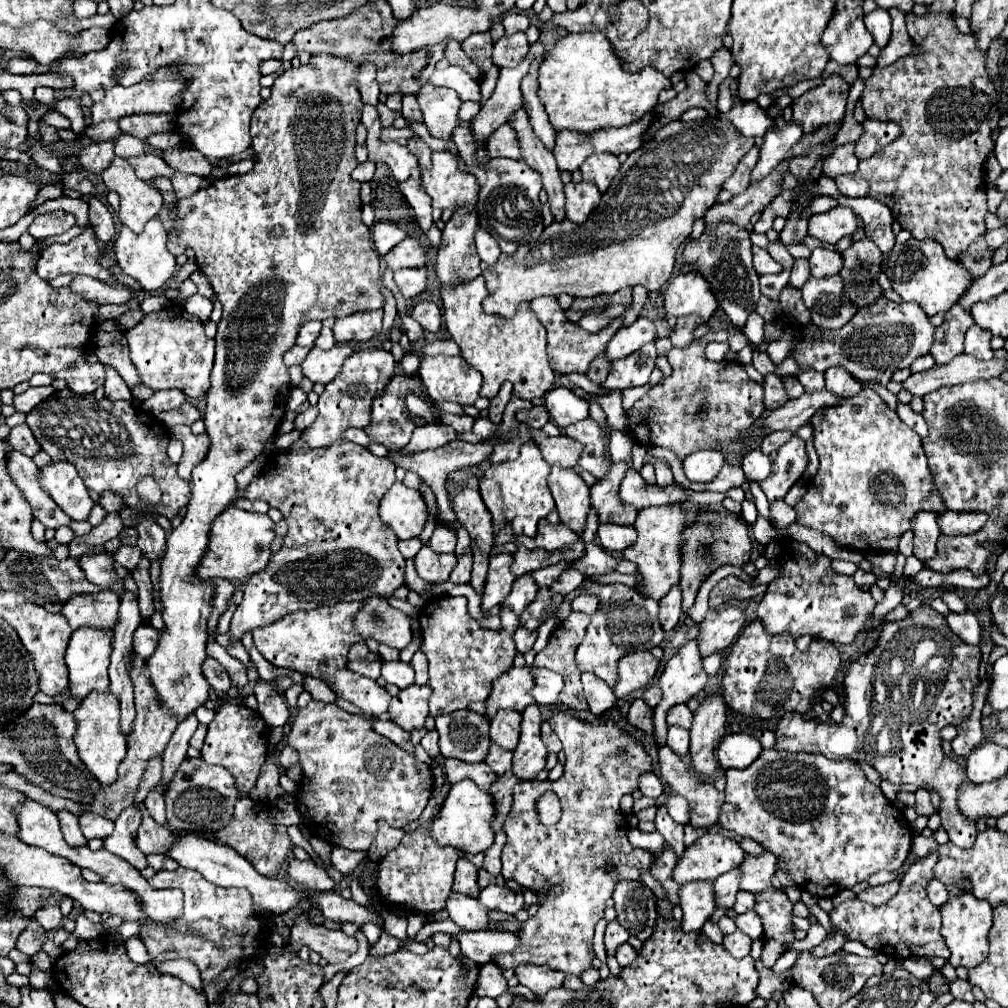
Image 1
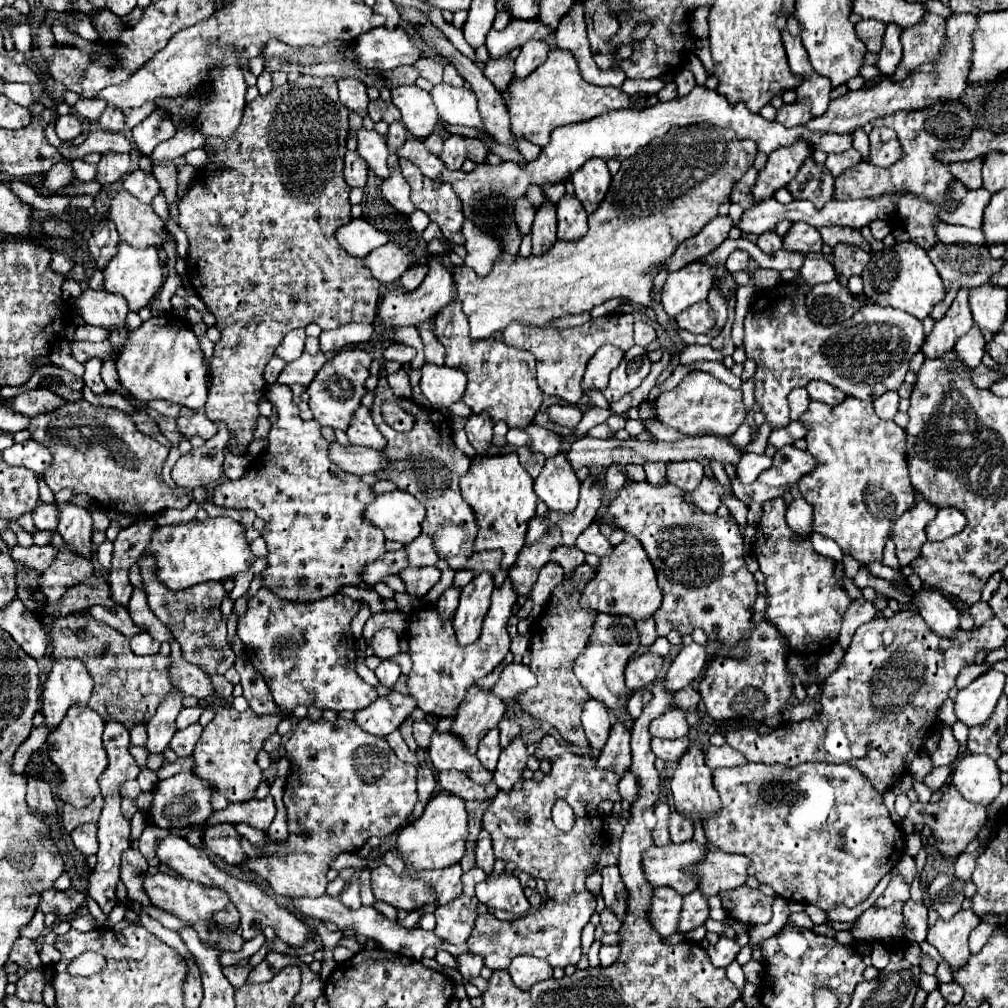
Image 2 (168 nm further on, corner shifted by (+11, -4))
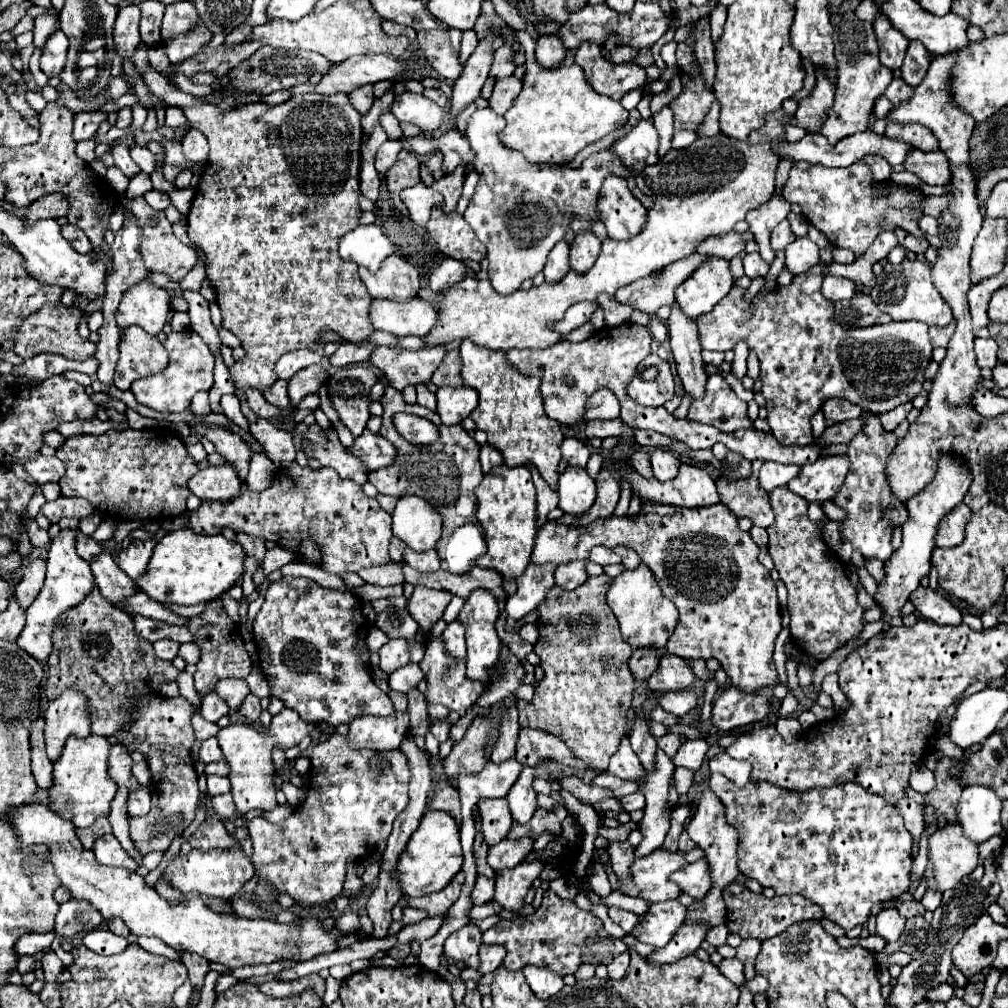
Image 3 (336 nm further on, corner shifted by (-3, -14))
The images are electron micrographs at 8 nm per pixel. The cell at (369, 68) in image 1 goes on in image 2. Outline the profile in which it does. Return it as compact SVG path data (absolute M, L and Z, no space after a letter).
M344 78L344 80L338 80L338 90L340 90L340 102L344 106L348 106L348 110L354 110L354 112L362 114L364 128L372 130L374 122L368 116L368 102L370 100L368 100L364 82L356 80L356 78Z

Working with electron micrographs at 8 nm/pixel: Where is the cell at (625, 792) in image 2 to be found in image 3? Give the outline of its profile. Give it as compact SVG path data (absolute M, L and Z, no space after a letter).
M642 792L628 794L626 798L622 798L622 800L620 800L620 804L622 804L622 806L624 806L624 810L628 810L628 812L644 810L644 798L642 798Z

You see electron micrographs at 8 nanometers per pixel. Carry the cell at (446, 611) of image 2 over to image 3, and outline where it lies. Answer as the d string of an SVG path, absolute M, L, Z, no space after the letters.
M452 620L446 630L442 632L442 640L446 642L446 648L452 656L464 658L466 656L466 638L464 638L464 626L458 620Z

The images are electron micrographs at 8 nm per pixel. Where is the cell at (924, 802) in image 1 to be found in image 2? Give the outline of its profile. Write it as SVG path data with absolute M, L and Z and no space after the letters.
M950 788L936 804L922 804L922 802L912 804L908 816L904 818L904 828L914 828L914 824L928 824L932 830L936 850L946 858L956 858L966 850L968 842L974 840L982 830L982 826L986 824L986 808L976 808L976 804L964 800L956 792L956 788Z

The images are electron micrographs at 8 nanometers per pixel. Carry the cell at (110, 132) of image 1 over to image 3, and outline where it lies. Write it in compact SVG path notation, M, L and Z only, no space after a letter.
M78 112L74 118L74 140L90 140L96 134L98 124L102 120L106 120L106 114L102 112Z

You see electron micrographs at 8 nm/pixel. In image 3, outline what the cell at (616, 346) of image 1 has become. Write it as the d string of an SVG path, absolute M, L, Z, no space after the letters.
M596 390L586 404L584 420L612 420L620 416L620 402L612 390Z

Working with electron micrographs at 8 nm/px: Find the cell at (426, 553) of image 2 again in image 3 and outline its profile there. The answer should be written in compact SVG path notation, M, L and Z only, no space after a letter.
M406 550L404 552L404 562L420 572L434 572L440 568L440 558L436 554L436 550L426 550L426 552L414 552L414 550Z

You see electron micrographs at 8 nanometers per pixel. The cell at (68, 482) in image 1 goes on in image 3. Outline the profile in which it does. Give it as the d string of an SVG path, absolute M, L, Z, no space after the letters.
M102 548L102 552L90 560L90 568L92 568L92 574L96 578L96 586L100 588L102 596L108 602L112 602L112 604L120 602L136 592L134 584L118 568L118 564L114 562L114 558L108 550Z

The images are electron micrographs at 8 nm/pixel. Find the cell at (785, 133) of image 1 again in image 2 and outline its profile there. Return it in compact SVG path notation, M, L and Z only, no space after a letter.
M800 100L800 102L784 104L784 106L778 110L776 122L784 124L786 128L792 128L792 126L806 124L806 122L810 122L812 118L814 118L814 116L810 114L810 100Z

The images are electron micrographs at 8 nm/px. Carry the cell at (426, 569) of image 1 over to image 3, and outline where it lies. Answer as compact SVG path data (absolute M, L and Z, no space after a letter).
M416 586L412 598L408 600L408 612L420 624L420 628L428 632L434 622L444 614L450 600L452 594L446 594L446 590Z

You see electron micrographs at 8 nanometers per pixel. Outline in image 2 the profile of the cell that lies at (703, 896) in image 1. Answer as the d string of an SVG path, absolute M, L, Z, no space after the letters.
M656 888L648 906L648 920L660 936L676 934L676 920L680 918L682 896L676 896L672 888Z

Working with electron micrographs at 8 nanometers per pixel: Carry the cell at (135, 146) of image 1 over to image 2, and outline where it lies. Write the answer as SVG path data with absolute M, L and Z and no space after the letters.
M106 130L90 132L88 138L80 146L74 146L74 148L62 146L60 148L62 156L66 156L70 160L72 158L82 158L82 156L92 154L92 152L104 154L104 152L130 152L130 150L132 150L132 144L130 144L130 138L126 134L106 132Z

